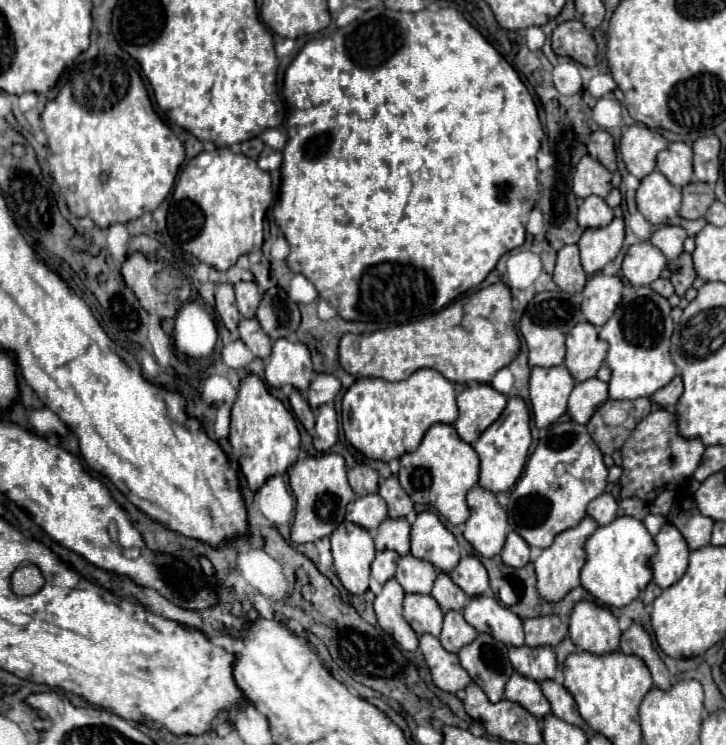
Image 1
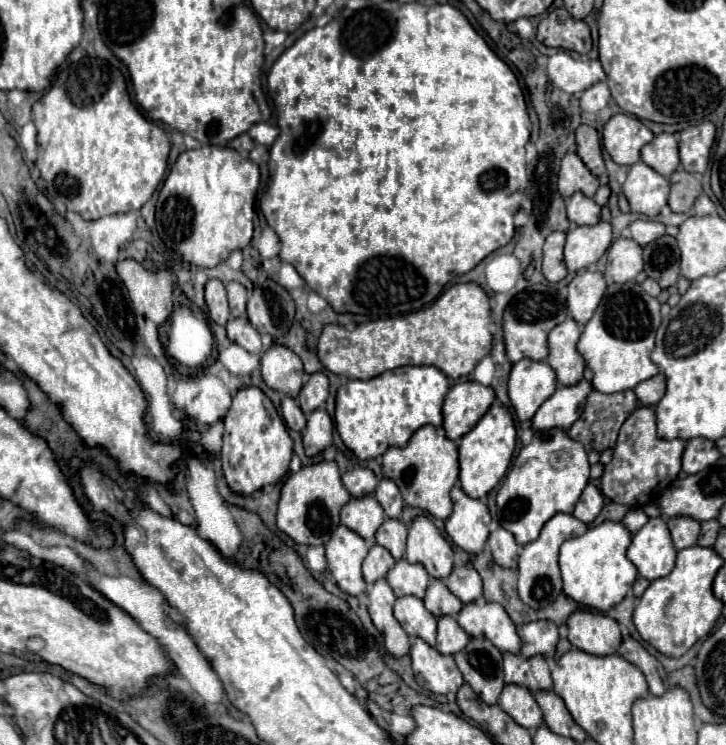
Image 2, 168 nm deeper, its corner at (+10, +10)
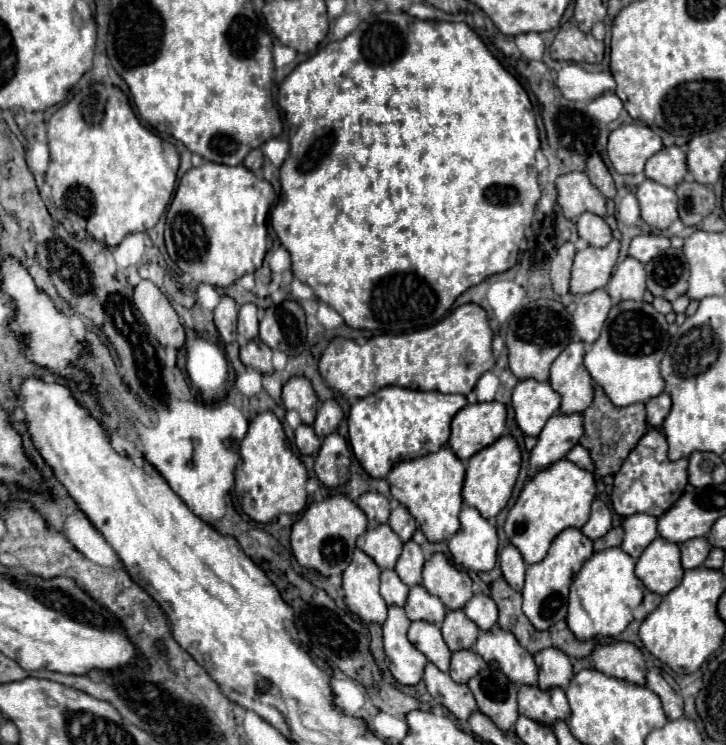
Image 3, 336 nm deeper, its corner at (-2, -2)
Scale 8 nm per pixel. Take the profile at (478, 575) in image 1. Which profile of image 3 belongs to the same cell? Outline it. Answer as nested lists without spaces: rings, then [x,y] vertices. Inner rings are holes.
[[[476,594],[472,596],[472,600],[464,606],[464,614],[482,630],[488,632],[496,626],[498,620],[498,608],[494,604],[494,600],[486,594]]]

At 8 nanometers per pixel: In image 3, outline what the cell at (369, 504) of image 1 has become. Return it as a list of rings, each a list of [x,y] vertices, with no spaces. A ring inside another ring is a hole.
[[[382,524],[374,530],[368,530],[364,536],[358,538],[358,550],[368,554],[378,568],[394,568],[396,560],[400,558],[402,552],[402,540],[392,532],[388,524]]]

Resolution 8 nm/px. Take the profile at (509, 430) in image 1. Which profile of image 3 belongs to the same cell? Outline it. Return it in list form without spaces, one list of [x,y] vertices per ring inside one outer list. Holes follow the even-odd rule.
[[[502,436],[492,446],[474,454],[466,464],[466,480],[462,488],[464,504],[476,508],[484,518],[494,518],[512,496],[512,488],[520,472],[520,460],[520,450],[512,436]]]

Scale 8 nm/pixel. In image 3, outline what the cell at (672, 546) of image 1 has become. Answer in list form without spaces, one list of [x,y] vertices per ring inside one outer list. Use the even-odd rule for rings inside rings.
[[[664,538],[652,540],[636,562],[636,576],[642,580],[646,590],[660,596],[668,594],[680,584],[684,576],[680,564],[680,548]]]

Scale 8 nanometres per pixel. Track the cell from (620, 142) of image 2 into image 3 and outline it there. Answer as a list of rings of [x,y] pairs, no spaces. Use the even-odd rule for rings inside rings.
[[[638,122],[622,124],[608,138],[608,158],[620,174],[640,174],[646,160],[662,148],[662,138]]]

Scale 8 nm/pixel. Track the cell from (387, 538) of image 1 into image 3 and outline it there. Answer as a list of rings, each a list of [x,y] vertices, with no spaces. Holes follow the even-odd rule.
[[[412,540],[406,542],[404,552],[396,564],[396,572],[398,572],[400,580],[410,588],[416,584],[422,584],[422,568],[424,568],[422,548]]]

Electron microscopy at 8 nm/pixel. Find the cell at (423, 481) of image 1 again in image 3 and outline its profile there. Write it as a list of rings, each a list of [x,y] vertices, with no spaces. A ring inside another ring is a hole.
[[[442,446],[438,452],[428,454],[424,458],[416,458],[410,462],[396,464],[390,474],[386,476],[390,484],[392,496],[408,508],[408,512],[420,524],[428,542],[442,542],[450,540],[458,528],[458,514],[462,508],[462,484],[464,484],[464,462],[450,450],[450,446]]]

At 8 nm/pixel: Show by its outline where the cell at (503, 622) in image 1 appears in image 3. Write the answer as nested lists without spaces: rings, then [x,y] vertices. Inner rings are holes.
[[[494,626],[490,632],[482,632],[478,636],[474,650],[486,662],[496,662],[504,676],[514,684],[524,686],[538,682],[538,668],[532,654],[518,644],[512,632]]]

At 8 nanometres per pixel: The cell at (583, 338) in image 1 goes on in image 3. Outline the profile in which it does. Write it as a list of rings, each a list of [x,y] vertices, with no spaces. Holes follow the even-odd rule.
[[[572,342],[550,368],[550,386],[560,394],[562,414],[582,414],[594,398],[592,378],[582,364],[584,344]]]

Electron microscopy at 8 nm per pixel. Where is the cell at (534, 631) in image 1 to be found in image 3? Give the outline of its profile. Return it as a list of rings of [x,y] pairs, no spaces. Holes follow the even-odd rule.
[[[546,648],[534,656],[538,666],[538,688],[566,688],[574,676],[570,658],[558,648]]]

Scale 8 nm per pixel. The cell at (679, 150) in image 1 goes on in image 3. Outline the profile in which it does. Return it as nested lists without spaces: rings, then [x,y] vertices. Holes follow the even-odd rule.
[[[670,146],[670,148],[662,148],[658,154],[654,154],[646,168],[644,174],[668,188],[676,188],[684,176],[686,176],[686,160],[684,160],[684,150],[680,146]]]

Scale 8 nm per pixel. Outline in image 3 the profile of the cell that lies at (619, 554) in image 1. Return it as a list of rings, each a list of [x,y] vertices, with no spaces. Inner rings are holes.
[[[608,548],[596,552],[584,562],[582,570],[570,586],[568,600],[568,628],[578,640],[612,638],[618,636],[632,620],[634,608],[642,602],[644,584],[634,574],[634,560],[620,548]]]

